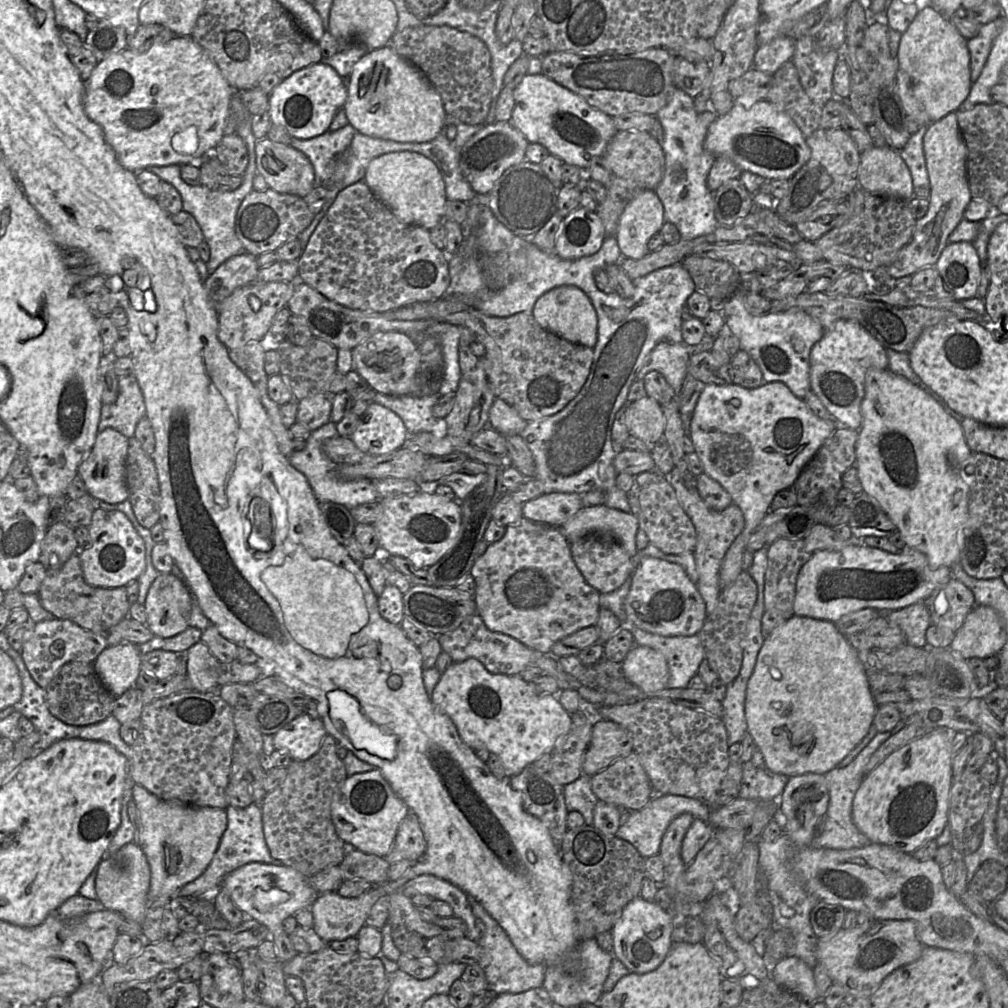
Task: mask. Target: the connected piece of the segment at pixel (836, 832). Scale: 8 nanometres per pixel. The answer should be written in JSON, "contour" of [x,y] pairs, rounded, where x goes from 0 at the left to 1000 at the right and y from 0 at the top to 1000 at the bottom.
{"contour":[[[895,714],[885,724],[870,727],[850,751],[839,761],[828,761],[817,768],[822,784],[822,797],[817,810],[812,814],[812,818],[818,817],[817,823],[809,828],[805,834],[807,841],[822,841],[829,843],[841,843],[854,841],[863,836],[862,832],[849,820],[845,813],[845,799],[847,790],[857,772],[857,763],[867,746],[884,730],[898,722]]]}

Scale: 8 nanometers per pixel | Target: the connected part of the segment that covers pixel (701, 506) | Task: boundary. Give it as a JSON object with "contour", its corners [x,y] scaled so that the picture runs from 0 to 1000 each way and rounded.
{"contour":[[[671,462],[660,473],[662,478],[668,483],[676,503],[686,515],[690,526],[691,539],[688,546],[692,568],[690,582],[699,598],[701,612],[711,602],[712,593],[716,586],[713,578],[714,562],[721,546],[738,524],[738,511],[729,500],[725,500],[716,507],[702,504],[692,489],[690,477],[687,477],[687,482],[682,482],[679,479],[678,470]]]}

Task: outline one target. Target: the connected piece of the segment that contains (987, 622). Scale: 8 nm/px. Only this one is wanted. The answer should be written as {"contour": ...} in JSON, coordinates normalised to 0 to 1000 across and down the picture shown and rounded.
{"contour":[[[967,600],[948,627],[943,645],[955,654],[978,654],[994,645],[999,628],[991,609],[982,601]]]}

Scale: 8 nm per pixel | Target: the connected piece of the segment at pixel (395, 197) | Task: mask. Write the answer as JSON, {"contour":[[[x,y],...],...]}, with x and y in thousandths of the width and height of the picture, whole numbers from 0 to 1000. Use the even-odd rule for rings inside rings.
{"contour":[[[392,151],[370,158],[363,169],[361,180],[400,221],[427,229],[441,217],[441,201],[444,197],[438,173],[428,158],[416,152]]]}

